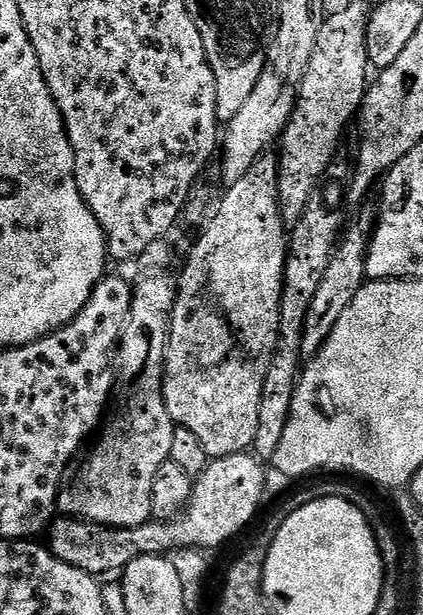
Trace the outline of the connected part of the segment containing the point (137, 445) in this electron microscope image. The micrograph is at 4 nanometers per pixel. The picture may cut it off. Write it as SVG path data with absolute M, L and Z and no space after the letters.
M157 271L142 276L133 285L133 307L119 346L120 380L133 382L126 387L121 402L120 397L116 402L117 414L112 414L100 430L97 446L90 451L81 474L57 496L58 514L112 525L115 529L143 525L153 517L151 487L159 467L170 460L171 438L175 436L175 426L163 399L165 348L169 346L169 320L177 298L174 278L168 275Z

